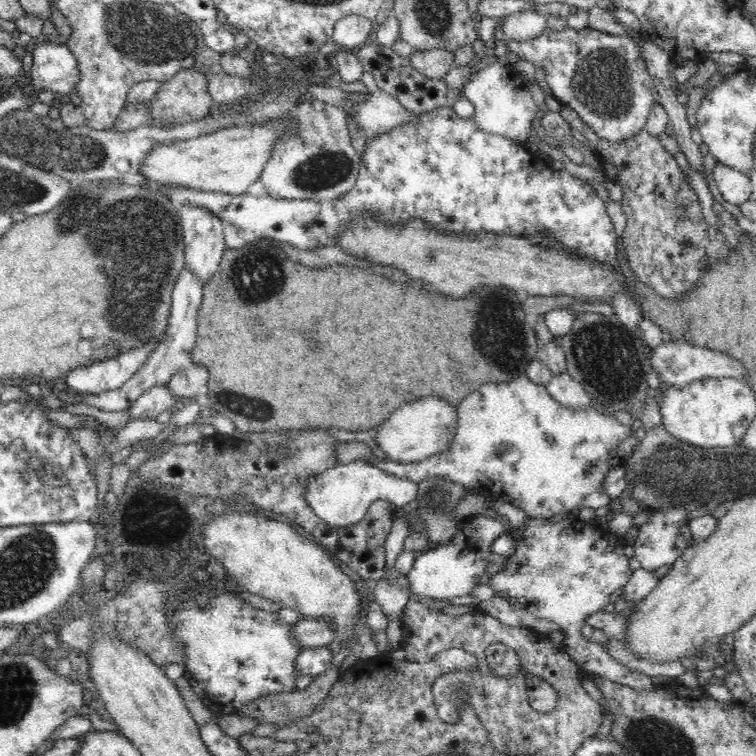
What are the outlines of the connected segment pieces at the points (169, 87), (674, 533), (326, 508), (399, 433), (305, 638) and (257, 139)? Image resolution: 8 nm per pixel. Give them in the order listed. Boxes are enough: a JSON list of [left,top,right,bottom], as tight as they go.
[[148,68,214,124],[634,506,690,571],[306,460,419,527],[374,398,457,463],[291,618,334,650],[140,114,292,194]]

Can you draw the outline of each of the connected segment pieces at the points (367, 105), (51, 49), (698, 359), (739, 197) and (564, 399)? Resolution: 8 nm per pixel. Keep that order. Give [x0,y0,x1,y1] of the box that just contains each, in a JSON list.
[[348,88,417,142],[32,39,79,94],[651,341,747,388],[711,163,753,205],[546,370,592,410]]

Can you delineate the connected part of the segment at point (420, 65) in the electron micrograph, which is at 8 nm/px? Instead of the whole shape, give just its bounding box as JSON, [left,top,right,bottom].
[409,49,455,79]

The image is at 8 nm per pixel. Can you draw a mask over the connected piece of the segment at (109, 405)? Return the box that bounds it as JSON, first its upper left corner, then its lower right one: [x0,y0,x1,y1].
[78,268,204,412]

